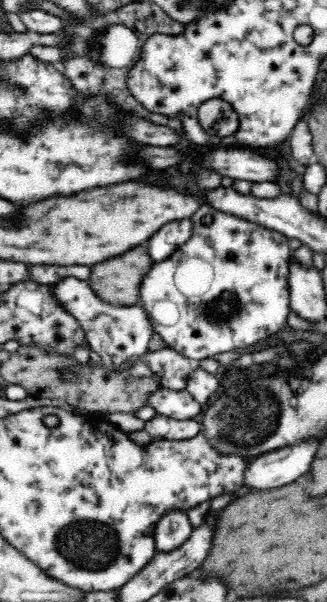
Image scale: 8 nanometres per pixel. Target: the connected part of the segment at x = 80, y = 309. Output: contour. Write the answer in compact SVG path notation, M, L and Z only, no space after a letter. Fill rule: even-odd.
M71 277L53 285L53 291L59 302L83 326L89 347L101 357L100 367L105 371L117 371L130 357L141 358L148 352L147 344L151 341L155 328L143 306L117 306L107 303L97 297L87 282Z

